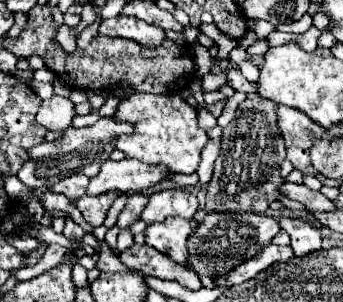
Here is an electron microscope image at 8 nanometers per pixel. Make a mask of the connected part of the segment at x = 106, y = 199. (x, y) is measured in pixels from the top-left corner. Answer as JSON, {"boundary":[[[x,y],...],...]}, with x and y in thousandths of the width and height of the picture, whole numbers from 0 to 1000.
{"boundary":[[[297,639],[292,652],[257,652],[257,646],[245,646],[245,652],[233,652],[222,666],[222,685],[227,685],[227,699],[239,705],[239,719],[251,725],[257,745],[286,752],[286,745],[303,738],[315,692],[321,692],[321,679],[332,672],[332,659],[344,646],[350,639]]]}

